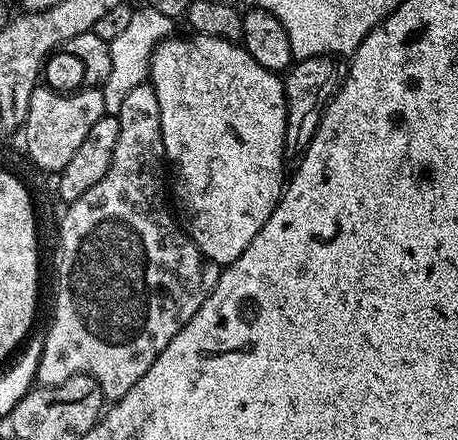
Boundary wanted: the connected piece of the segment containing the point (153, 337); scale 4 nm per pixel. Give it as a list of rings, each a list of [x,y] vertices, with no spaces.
[[[143,84],[133,88],[129,95],[122,100],[122,108],[120,108],[117,118],[119,120],[118,148],[114,148],[114,160],[110,164],[106,176],[102,176],[102,180],[98,180],[98,184],[94,184],[94,188],[90,188],[90,192],[82,192],[82,196],[78,196],[78,200],[71,202],[65,209],[68,211],[65,212],[64,219],[60,222],[60,259],[56,262],[56,311],[52,314],[52,327],[44,334],[45,351],[42,352],[35,379],[40,386],[57,386],[62,384],[62,380],[70,380],[70,376],[75,374],[89,374],[94,380],[98,380],[98,388],[102,388],[104,397],[109,403],[126,396],[126,392],[130,392],[130,388],[134,388],[134,384],[138,384],[138,380],[142,380],[142,376],[146,376],[146,368],[150,368],[150,364],[154,364],[154,360],[158,360],[162,348],[166,348],[166,344],[170,344],[170,340],[174,340],[174,336],[178,336],[178,332],[182,332],[182,328],[194,316],[194,312],[198,312],[198,308],[202,308],[206,296],[210,296],[210,292],[216,287],[221,271],[221,267],[217,266],[215,262],[206,261],[204,255],[200,253],[198,247],[192,243],[191,238],[182,229],[181,223],[177,219],[177,223],[172,219],[168,184],[167,181],[164,182],[166,159],[162,144],[161,112],[158,111],[158,96],[154,96],[152,85]]]

